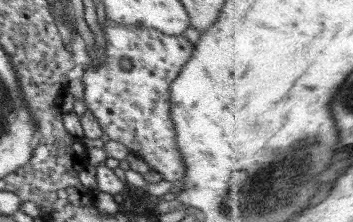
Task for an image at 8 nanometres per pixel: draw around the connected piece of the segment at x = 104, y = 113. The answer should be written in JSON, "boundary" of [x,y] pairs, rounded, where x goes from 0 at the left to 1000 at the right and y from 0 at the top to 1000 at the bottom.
{"boundary":[[[300,81],[297,104],[283,104],[283,113],[289,122],[292,167],[297,167],[297,194],[303,194],[303,207],[297,207],[303,270],[297,270],[292,288],[269,288],[269,203],[275,203],[275,189],[266,180],[261,216],[255,230],[246,230],[249,252],[258,261],[258,279],[249,288],[252,302],[241,315],[241,333],[232,351],[238,387],[238,473],[244,495],[258,500],[258,514],[278,541],[286,586],[309,613],[312,631],[351,649],[371,685],[397,703],[405,730],[416,730],[428,770],[433,766],[433,775],[456,784],[462,811],[513,820],[516,802],[524,797],[524,761],[530,761],[530,748],[524,748],[518,703],[513,703],[513,685],[507,685],[507,667],[501,667],[501,640],[496,640],[501,604],[496,604],[496,559],[490,559],[490,541],[484,541],[484,432],[479,432],[479,392],[484,392],[490,360],[501,356],[501,338],[507,338],[507,320],[518,311],[518,293],[530,284],[530,270],[541,266],[541,239],[547,239],[547,221],[552,221],[552,189],[544,194],[513,158],[479,162],[462,153],[462,144],[450,144],[439,126],[388,117],[388,108],[331,108],[326,90],[309,90],[309,81]]]}

